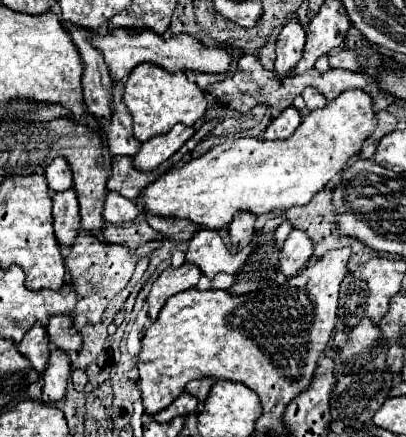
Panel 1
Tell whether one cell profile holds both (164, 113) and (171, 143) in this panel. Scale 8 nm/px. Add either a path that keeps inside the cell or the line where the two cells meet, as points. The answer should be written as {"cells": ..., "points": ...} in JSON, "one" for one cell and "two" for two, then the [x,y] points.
{"cells":"two","points":[[142,144],[151,139],[151,137],[155,137],[155,135],[168,133],[177,123],[182,123],[187,127],[194,126]]}

